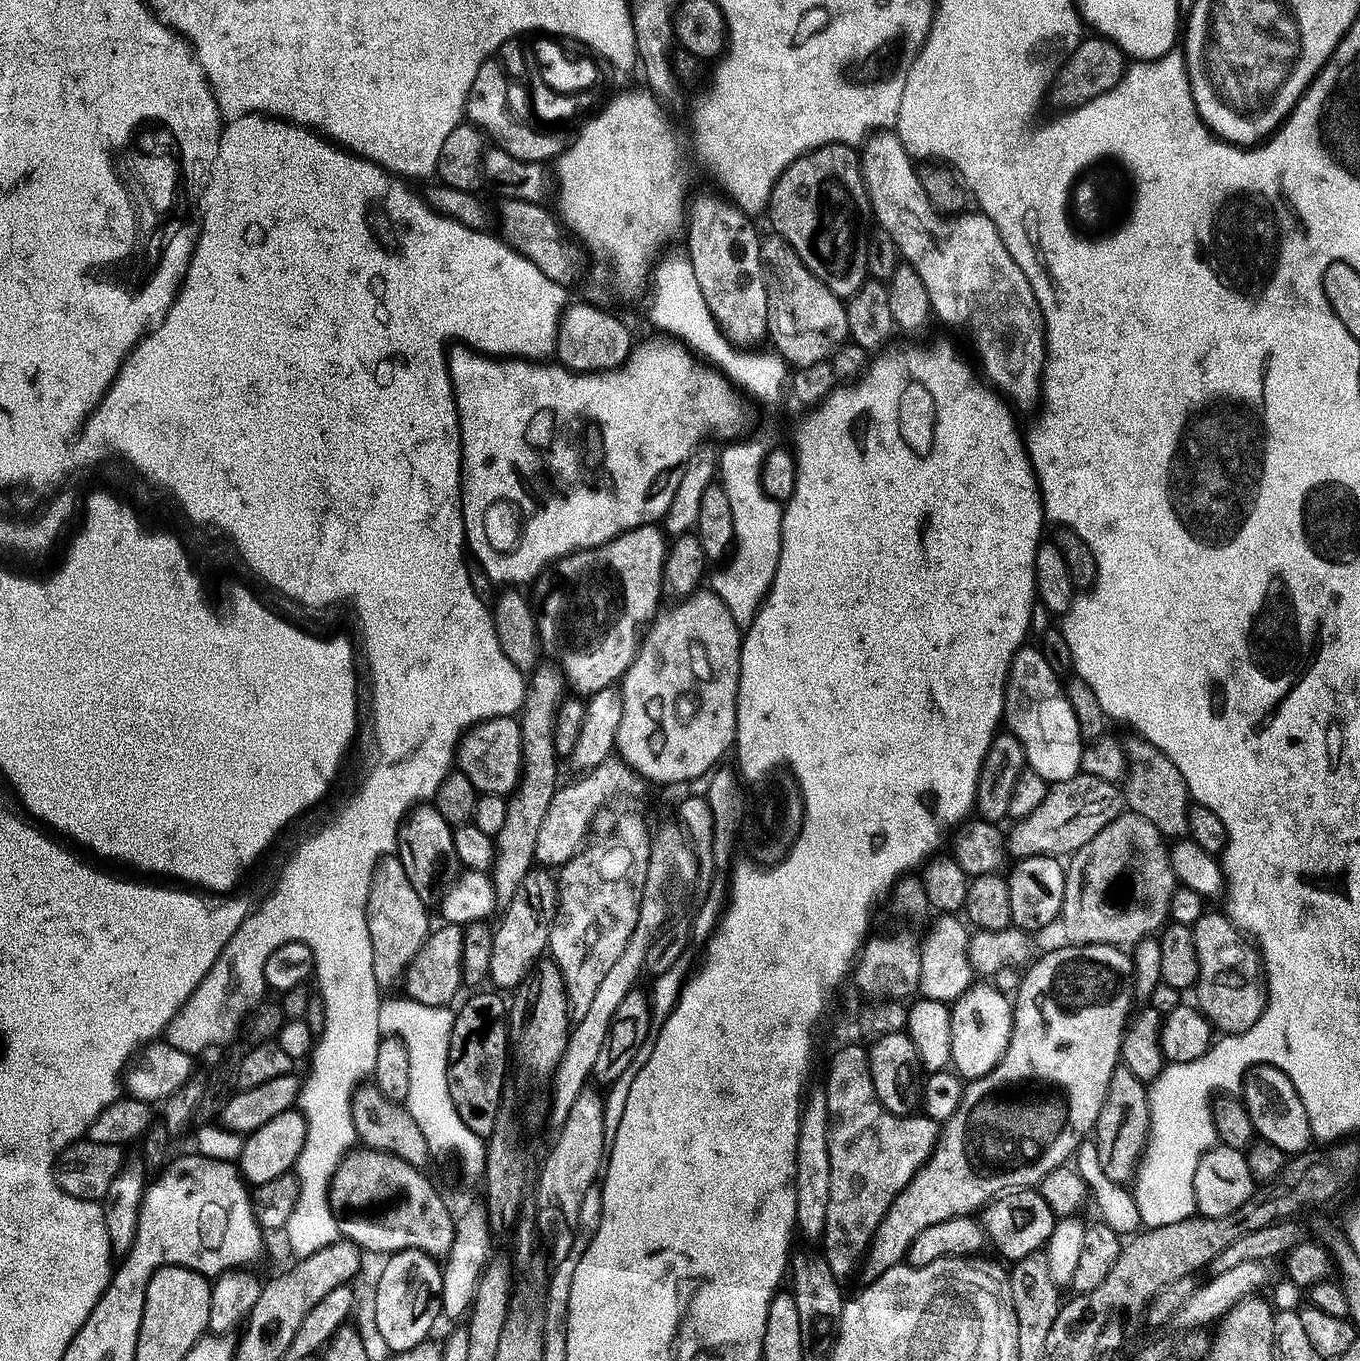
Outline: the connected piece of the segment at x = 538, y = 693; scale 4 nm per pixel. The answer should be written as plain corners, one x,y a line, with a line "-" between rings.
540,666
531,673
530,683
524,694
522,715
518,720
524,747
523,779
507,801
506,824
494,837
496,863
493,864
490,875
496,891
496,903
500,906
507,906
512,901
514,894
518,894
522,882
526,882
537,863
535,850
538,834
541,833
542,822
546,819
547,811
550,810
552,799
561,783
560,772
556,769
556,729
560,710
564,707
569,692
568,681
559,667

